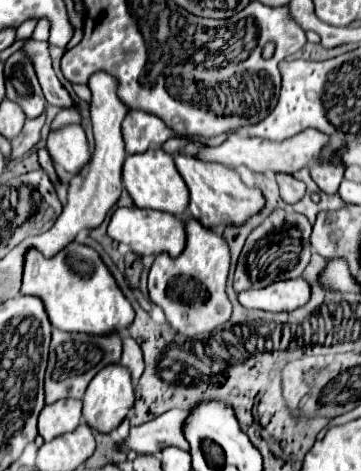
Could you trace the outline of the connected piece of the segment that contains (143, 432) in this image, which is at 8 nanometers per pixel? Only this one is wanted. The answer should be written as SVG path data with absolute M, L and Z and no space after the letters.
M169 410L159 418L131 428L127 440L117 442L119 452L137 452L137 454L155 454L167 446L177 446L181 450L189 450L189 444L183 436L183 420L187 410Z

